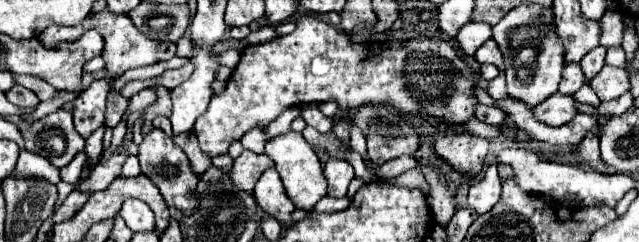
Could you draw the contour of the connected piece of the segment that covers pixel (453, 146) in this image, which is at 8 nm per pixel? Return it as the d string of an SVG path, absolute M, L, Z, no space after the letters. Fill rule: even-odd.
M444 136L436 140L436 154L452 164L458 172L478 174L488 152L488 140L480 136Z

